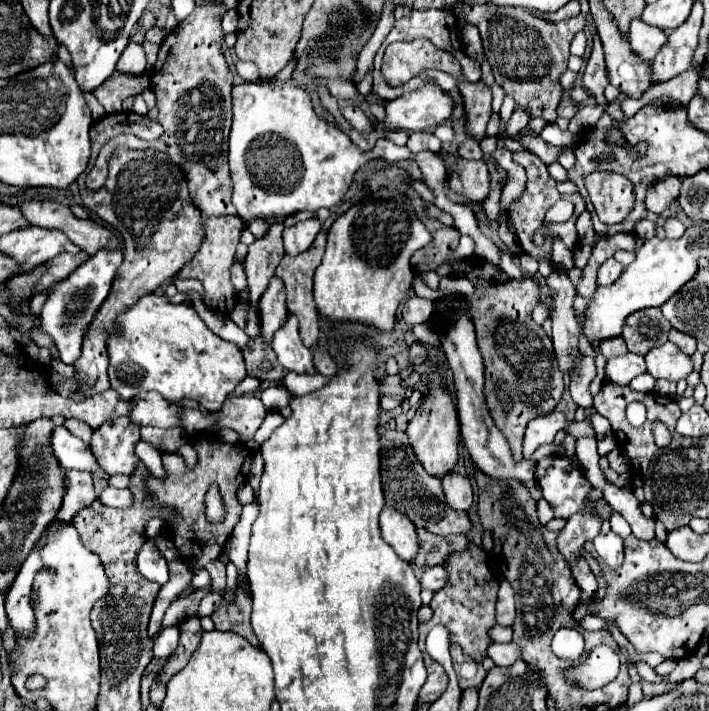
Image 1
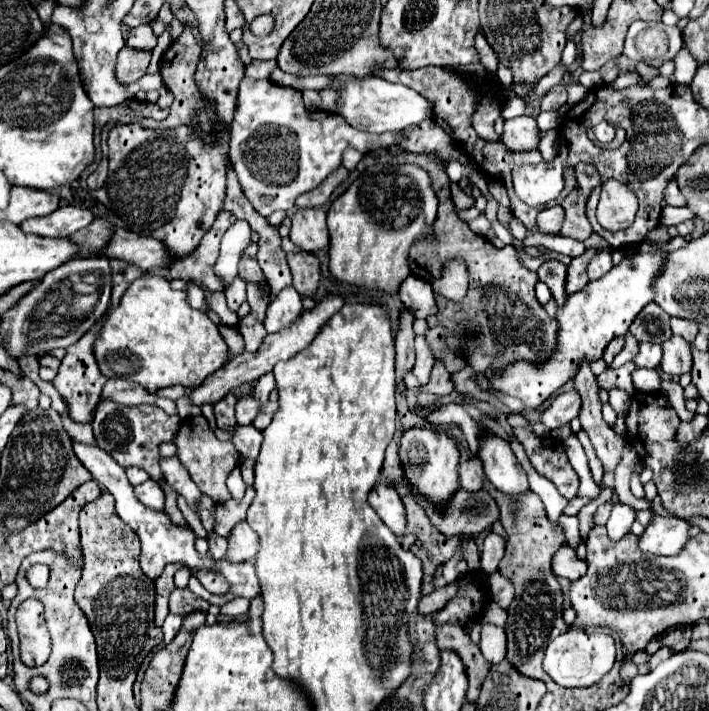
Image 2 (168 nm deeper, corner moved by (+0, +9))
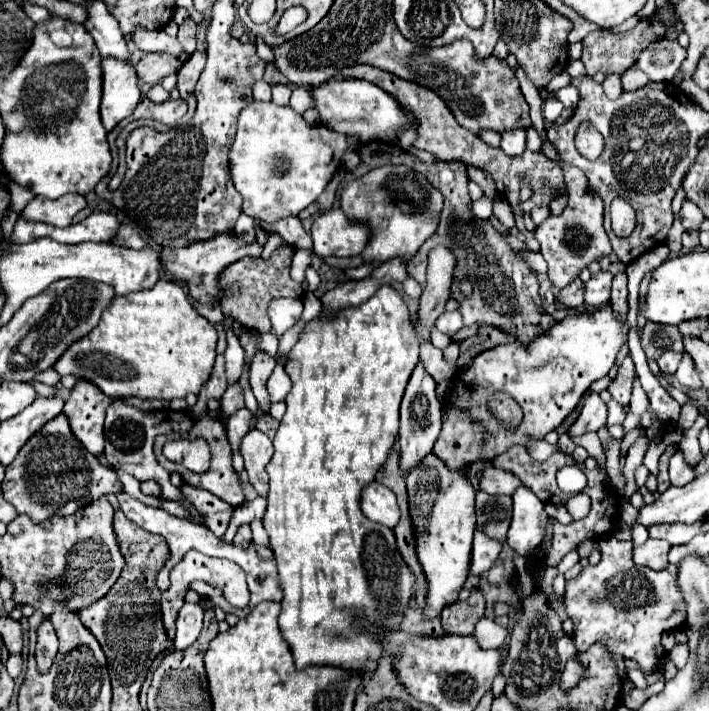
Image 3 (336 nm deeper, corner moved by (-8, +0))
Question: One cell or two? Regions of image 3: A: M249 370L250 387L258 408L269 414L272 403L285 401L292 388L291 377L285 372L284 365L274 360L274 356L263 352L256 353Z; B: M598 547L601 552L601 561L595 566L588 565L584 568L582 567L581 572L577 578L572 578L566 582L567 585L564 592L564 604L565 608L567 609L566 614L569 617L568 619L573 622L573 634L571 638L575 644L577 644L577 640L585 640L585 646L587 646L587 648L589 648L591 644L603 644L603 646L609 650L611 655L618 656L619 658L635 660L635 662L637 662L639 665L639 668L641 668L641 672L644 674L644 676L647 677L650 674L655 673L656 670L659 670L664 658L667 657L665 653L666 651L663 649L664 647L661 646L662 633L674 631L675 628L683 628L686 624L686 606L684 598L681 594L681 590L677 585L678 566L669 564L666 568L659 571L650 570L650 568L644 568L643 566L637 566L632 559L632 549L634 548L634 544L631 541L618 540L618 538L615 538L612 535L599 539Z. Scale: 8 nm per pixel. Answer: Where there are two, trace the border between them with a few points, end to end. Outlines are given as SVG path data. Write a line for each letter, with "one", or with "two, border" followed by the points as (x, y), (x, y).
A: two, border (277, 362), (268, 375), (265, 385), (271, 403)
B: one

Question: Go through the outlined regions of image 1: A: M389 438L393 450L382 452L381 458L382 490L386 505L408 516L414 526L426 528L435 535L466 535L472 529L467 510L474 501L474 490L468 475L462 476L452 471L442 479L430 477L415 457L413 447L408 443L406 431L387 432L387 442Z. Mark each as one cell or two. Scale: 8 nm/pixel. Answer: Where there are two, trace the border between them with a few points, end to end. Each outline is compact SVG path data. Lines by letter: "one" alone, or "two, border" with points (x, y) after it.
A: two, border (442, 479), (441, 487), (446, 501), (453, 508), (466, 511)

